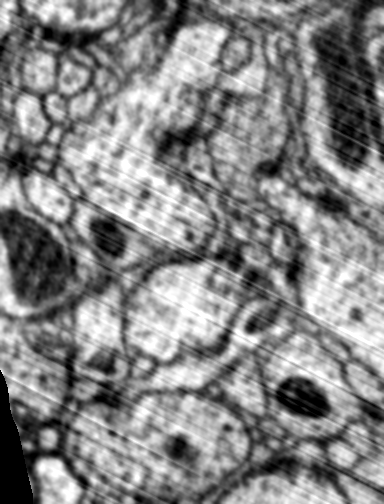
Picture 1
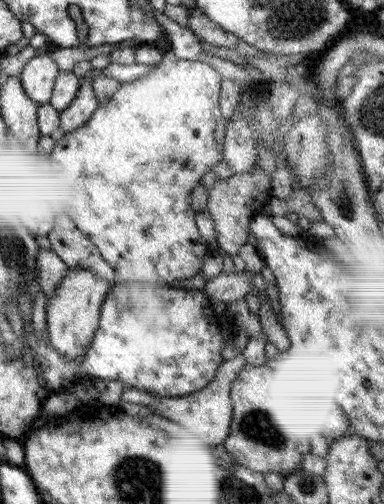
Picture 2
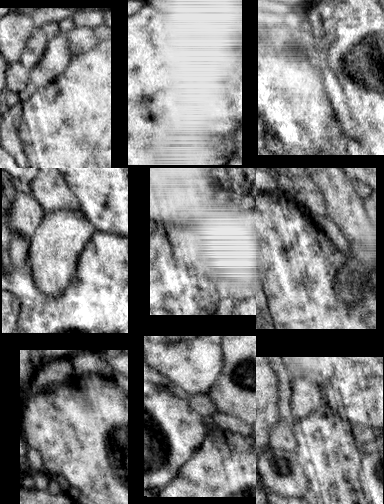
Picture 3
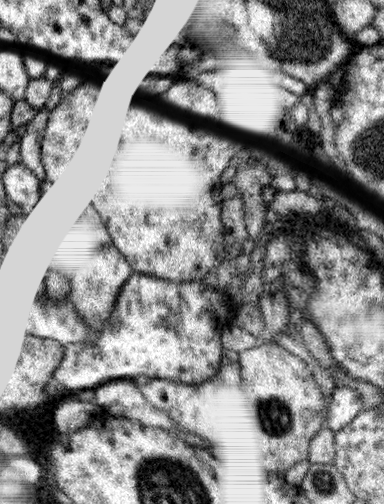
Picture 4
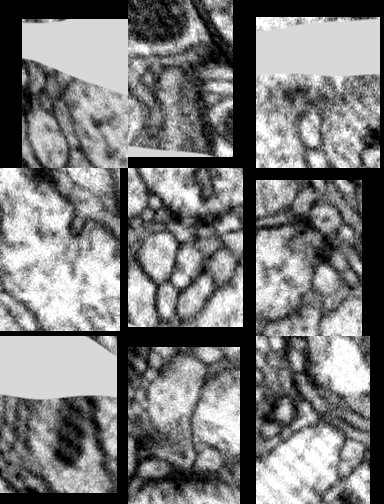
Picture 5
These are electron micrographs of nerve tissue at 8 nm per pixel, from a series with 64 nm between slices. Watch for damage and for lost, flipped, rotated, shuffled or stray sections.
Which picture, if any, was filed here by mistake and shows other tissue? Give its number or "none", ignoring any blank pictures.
none

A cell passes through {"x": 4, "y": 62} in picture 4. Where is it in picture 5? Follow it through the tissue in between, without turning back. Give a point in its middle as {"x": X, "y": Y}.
{"x": 140, "y": 294}

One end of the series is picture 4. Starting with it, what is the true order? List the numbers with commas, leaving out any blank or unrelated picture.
4, 3, 2, 5, 1

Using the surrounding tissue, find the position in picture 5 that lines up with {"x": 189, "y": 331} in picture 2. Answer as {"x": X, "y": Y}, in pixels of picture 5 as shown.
{"x": 280, "y": 264}

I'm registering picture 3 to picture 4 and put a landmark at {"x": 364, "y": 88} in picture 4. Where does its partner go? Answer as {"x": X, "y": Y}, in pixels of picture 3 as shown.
{"x": 346, "y": 4}

